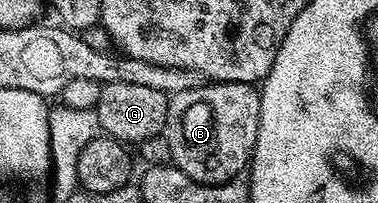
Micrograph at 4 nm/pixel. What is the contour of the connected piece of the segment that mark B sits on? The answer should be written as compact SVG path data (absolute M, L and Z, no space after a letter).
M208 81L171 96L162 132L168 138L171 162L199 183L228 183L243 176L252 162L259 116L260 92L251 83Z

